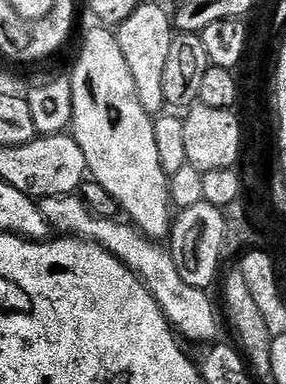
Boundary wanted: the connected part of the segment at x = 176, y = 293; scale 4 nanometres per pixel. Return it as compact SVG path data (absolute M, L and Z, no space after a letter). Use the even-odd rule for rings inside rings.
M78 193L49 196L38 199L38 203L41 214L49 220L52 231L63 236L74 236L96 242L135 271L151 289L151 295L159 301L159 306L167 315L168 322L180 335L188 334L189 337L203 342L202 344L211 344L218 339L215 337L219 334L221 314L217 306L217 311L215 311L215 306L211 303L212 295L206 290L193 288L185 284L185 280L181 280L181 272L166 245L160 244L156 239L148 238L138 226L130 221L119 222L118 217L96 217L90 204Z

